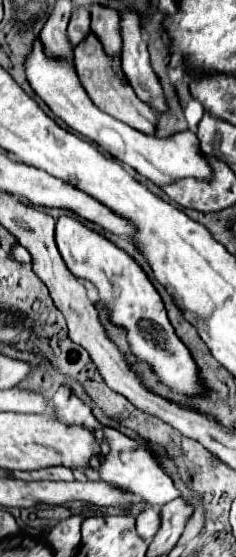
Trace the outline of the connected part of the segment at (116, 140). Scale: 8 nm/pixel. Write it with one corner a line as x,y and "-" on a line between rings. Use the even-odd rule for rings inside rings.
39,38
33,40
31,52
25,58
25,76
33,92
51,108
51,112
61,118
71,130
83,134
103,150
107,150
115,160
129,164
135,168
141,176
149,178
157,186
163,186
167,182
175,182
181,178
199,178
207,180
209,178
209,164
201,156
199,150
199,140
195,132
185,130
171,134
167,138
151,136
145,132
139,132
121,120
115,120
113,116
101,112
85,94
77,74
75,66
71,64
69,58
57,58
57,56
47,56
43,50
43,42

